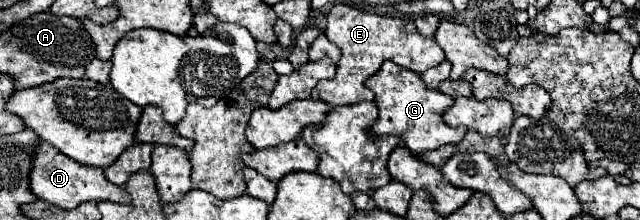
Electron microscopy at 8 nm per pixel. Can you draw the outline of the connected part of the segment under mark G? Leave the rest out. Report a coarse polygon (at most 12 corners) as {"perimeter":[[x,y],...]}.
{"perimeter":[[385,60],[375,92],[375,136],[397,136],[421,156],[457,144],[465,128],[441,114],[451,96]]}

